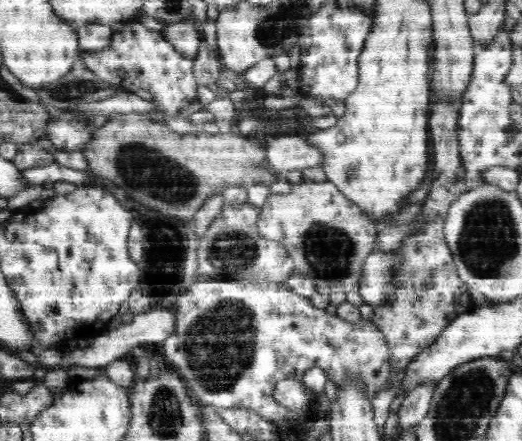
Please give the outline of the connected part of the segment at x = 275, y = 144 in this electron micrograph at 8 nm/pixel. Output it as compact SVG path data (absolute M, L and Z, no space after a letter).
M284 131L272 138L267 142L265 152L268 167L274 173L321 166L321 151L293 131Z

